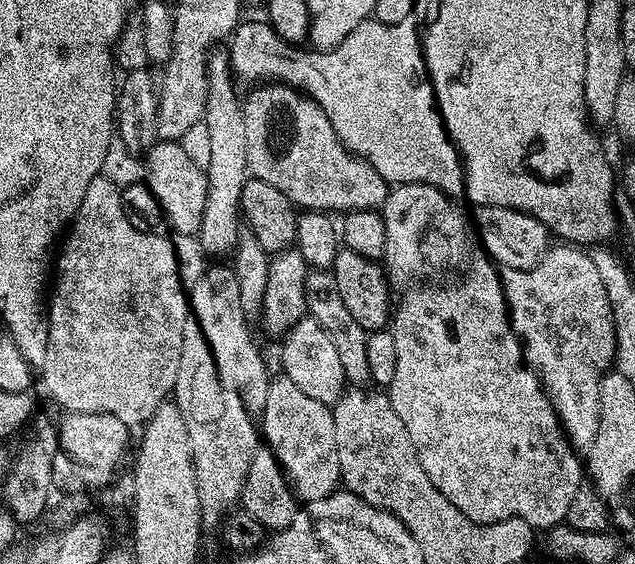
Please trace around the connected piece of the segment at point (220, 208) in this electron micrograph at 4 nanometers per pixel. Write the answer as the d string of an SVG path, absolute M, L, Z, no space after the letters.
M211 54L208 61L207 105L203 122L209 130L211 151L207 166L206 206L202 213L202 225L198 242L207 256L228 254L235 248L242 225L239 214L242 185L249 178L246 142L246 125L240 99L236 97L236 85L229 58L224 54Z

